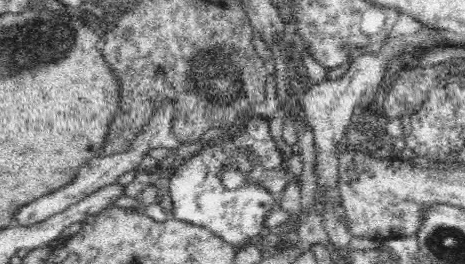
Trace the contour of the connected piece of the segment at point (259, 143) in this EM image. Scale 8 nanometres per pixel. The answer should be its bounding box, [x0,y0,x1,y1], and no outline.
[168,111,282,248]

